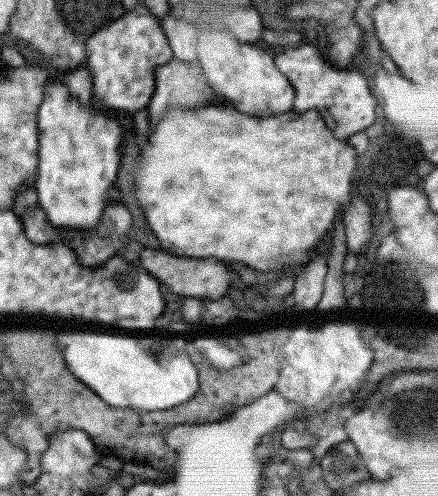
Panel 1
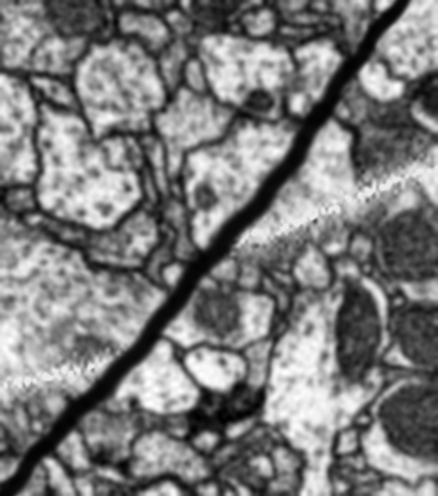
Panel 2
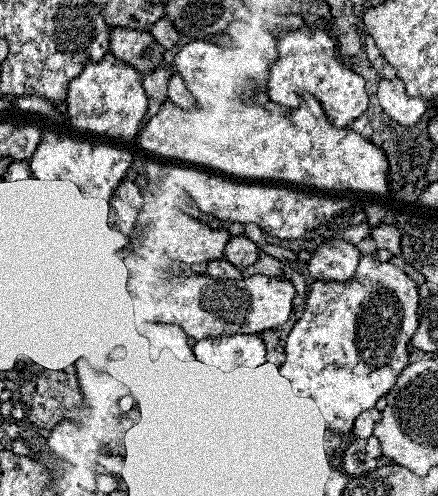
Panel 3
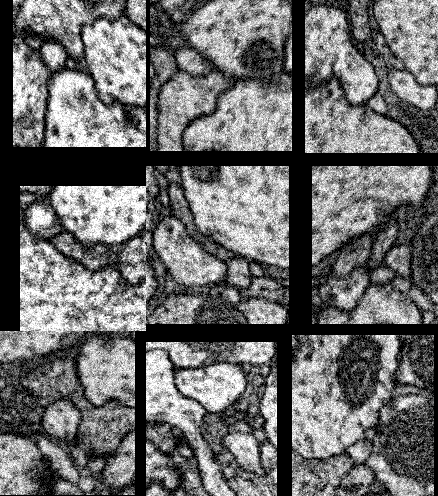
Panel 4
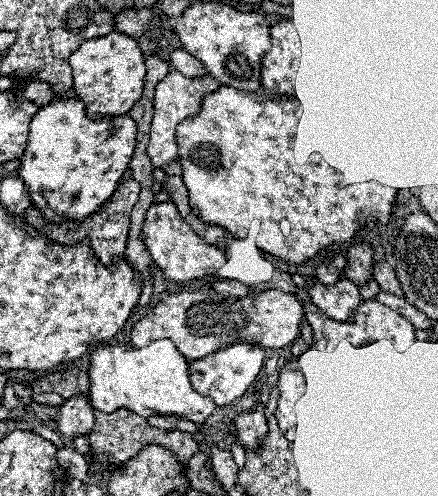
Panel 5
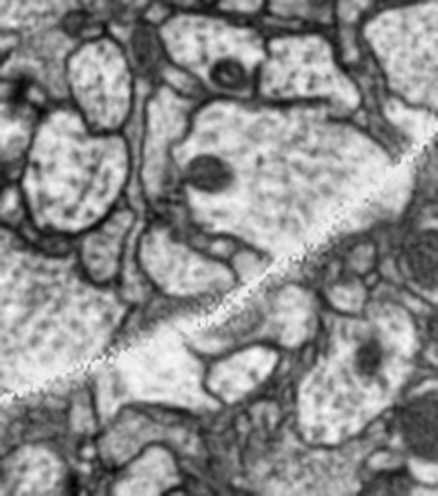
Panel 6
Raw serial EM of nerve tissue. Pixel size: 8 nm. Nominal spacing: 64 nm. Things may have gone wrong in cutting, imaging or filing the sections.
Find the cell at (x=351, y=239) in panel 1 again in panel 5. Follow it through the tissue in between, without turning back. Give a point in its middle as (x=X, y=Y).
(x=360, y=259)

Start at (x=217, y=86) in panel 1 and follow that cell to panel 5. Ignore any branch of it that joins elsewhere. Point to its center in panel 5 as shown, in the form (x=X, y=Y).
(x=230, y=44)

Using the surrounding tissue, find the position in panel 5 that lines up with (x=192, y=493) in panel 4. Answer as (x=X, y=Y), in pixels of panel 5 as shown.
(x=208, y=495)

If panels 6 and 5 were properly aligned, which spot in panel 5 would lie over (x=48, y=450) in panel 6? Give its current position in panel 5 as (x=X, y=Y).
(x=40, y=438)

